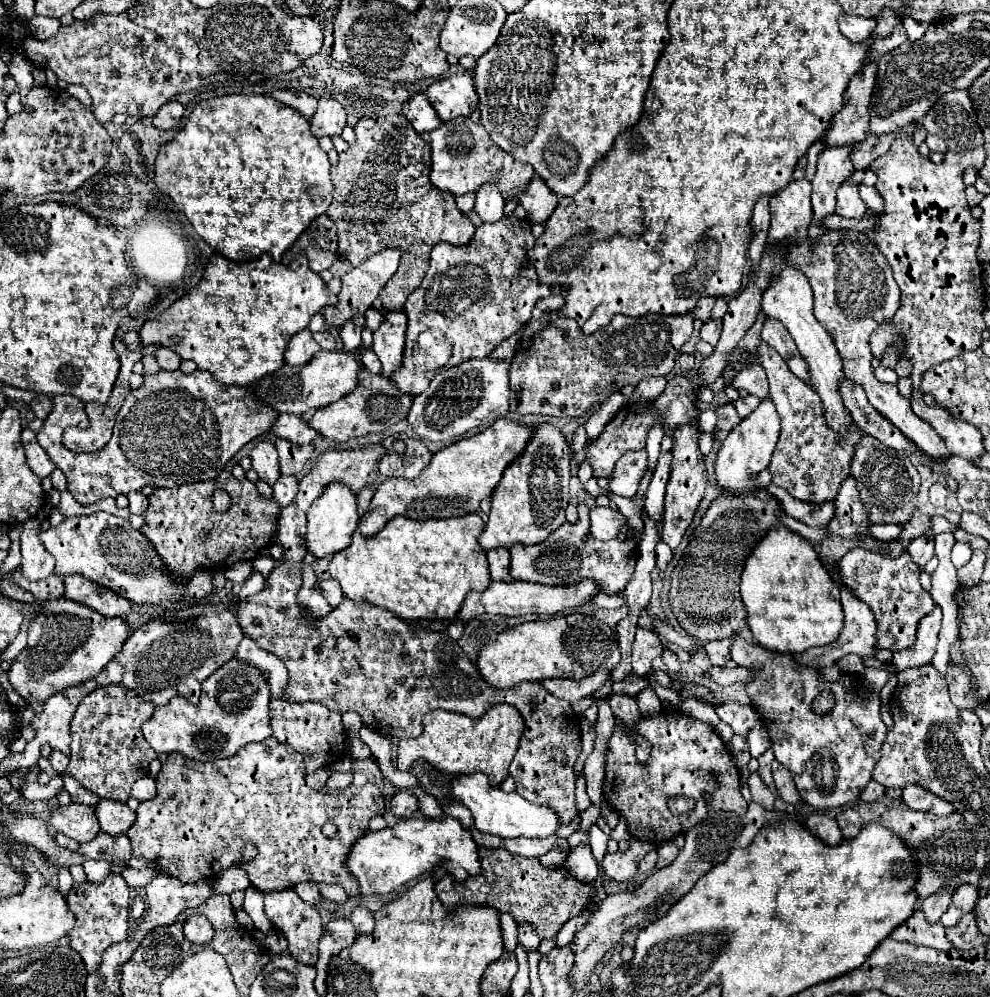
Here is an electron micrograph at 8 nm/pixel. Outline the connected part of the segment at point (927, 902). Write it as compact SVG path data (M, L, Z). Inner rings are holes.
M944 887L944 889L940 889L940 891L922 901L922 911L926 913L926 919L930 923L936 923L942 917L942 913L948 909L951 903L951 897L954 891L956 889L952 889L952 887Z

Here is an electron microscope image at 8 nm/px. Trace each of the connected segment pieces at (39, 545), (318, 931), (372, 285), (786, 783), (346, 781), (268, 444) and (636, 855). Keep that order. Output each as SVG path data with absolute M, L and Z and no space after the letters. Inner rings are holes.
M38 515L34 519L28 519L22 525L22 533L20 533L20 549L22 549L22 573L30 579L30 581L38 581L38 579L46 579L48 575L54 573L54 559L52 555L46 551L44 543L40 541L36 527L40 527L40 523L44 521L44 515Z
M288 889L288 891L264 895L264 915L288 939L288 943L290 943L288 951L296 961L316 965L316 959L318 959L316 947L318 947L318 941L322 935L322 919L320 919L320 913L316 907L310 907L292 889Z
M384 249L380 253L374 253L372 257L368 257L362 265L354 267L350 273L346 273L340 281L342 281L342 291L338 295L338 305L334 307L326 307L324 309L324 317L328 325L342 325L346 321L350 321L354 315L364 315L364 311L372 305L372 301L378 297L380 289L386 285L386 281L394 275L394 271L398 269L398 261L400 261L400 251L398 249Z
M778 761L772 763L772 771L774 771L774 783L778 787L778 795L790 803L790 805L796 805L800 801L800 795L798 795L798 789L794 785L794 779L792 779L792 773L782 767Z
M332 773L332 777L328 779L328 787L344 789L348 785L352 785L352 773Z
M270 439L260 441L258 445L254 445L254 449L250 451L250 459L252 459L252 469L258 473L260 479L264 479L266 483L274 485L276 479L280 477L280 469L278 469L278 455L276 455L276 447Z
M630 839L630 847L626 851L616 851L614 855L606 853L602 859L602 869L606 877L614 881L628 881L636 875L638 863L646 857L646 853L654 851L652 843L644 843L640 839Z

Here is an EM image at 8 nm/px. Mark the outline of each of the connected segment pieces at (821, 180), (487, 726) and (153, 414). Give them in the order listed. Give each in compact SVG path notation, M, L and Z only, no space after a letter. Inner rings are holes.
M848 143L844 147L828 147L818 155L818 169L816 177L812 179L812 209L814 209L814 219L808 229L808 237L816 239L818 235L826 233L824 227L818 225L818 221L824 215L834 213L836 207L836 189L844 179L850 179L854 173L854 165L850 161L854 143Z
M506 703L490 707L482 717L472 719L466 715L450 713L444 709L434 709L424 715L424 731L416 739L402 739L398 745L396 767L408 771L416 759L424 759L442 773L470 775L482 771L492 787L498 787L508 777L508 767L518 751L518 743L524 731L524 719Z
M158 371L154 375L144 375L144 383L140 389L136 391L130 391L128 397L124 399L118 415L116 415L116 425L114 425L114 433L112 433L112 439L108 441L108 445L102 449L102 451L96 451L96 453L72 453L68 451L64 445L62 445L62 431L70 425L74 427L80 427L80 429L86 429L88 427L88 417L86 417L86 411L84 411L84 403L72 395L58 395L54 397L54 407L52 407L52 413L44 419L44 425L42 429L36 433L36 439L40 443L40 447L50 455L50 459L56 463L56 467L66 475L68 479L68 491L74 495L74 499L80 503L80 505L90 505L90 503L96 503L100 499L106 499L106 497L112 497L116 499L118 495L126 495L128 491L136 491L136 489L142 489L144 485L150 485L150 487L176 487L176 485L184 485L184 483L194 483L194 481L212 481L216 479L218 471L226 465L226 461L230 461L250 439L256 439L260 435L266 435L272 427L272 423L276 421L276 413L270 409L270 407L260 407L260 403L256 403L256 399L252 399L252 391L248 389L246 395L244 395L244 387L234 387L234 385L224 385L224 383L218 383L212 373L208 371L194 371L192 375L184 375L182 371Z

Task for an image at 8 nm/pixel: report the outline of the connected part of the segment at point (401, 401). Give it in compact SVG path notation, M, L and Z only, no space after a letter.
M360 369L360 381L356 385L356 391L350 391L348 395L344 395L344 399L338 399L328 407L318 409L310 419L310 425L314 427L314 431L318 431L320 437L326 437L330 441L350 441L354 437L366 437L370 433L384 431L384 427L396 425L398 421L406 419L410 405L412 397L400 397L400 391L388 377L372 375L366 369Z

